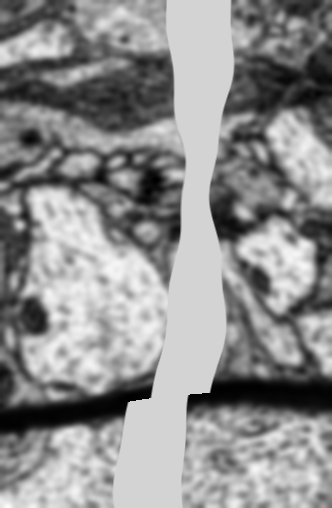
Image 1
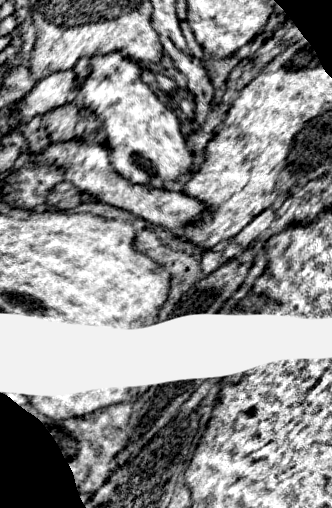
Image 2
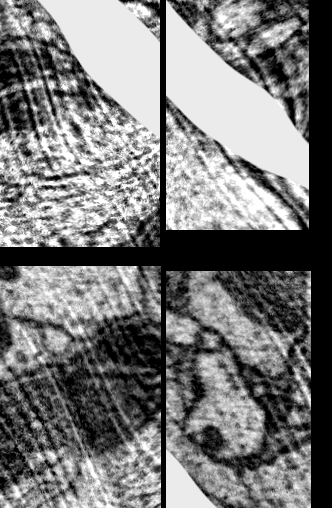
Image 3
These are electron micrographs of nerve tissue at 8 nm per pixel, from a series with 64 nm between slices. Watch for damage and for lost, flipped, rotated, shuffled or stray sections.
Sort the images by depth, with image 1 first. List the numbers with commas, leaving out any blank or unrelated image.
1, 3, 2

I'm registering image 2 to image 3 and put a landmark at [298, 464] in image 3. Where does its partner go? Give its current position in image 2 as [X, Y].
[240, 140]

